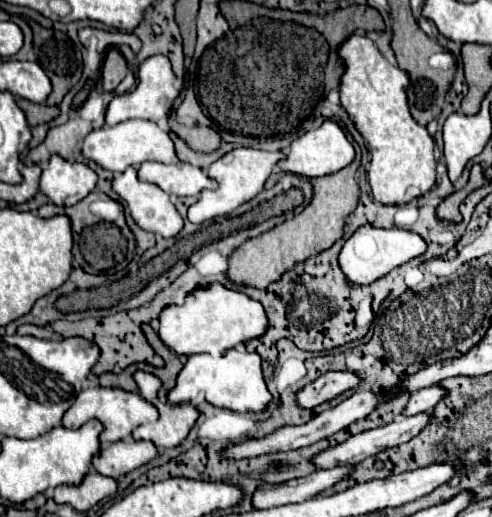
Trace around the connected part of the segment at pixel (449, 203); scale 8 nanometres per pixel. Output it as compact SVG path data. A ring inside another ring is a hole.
M465 186L463 190L455 192L453 196L447 196L443 200L443 204L437 208L437 216L445 222L461 222L461 212L459 212L459 204L463 202L465 196L469 196L469 192L473 192L475 188L471 186Z

